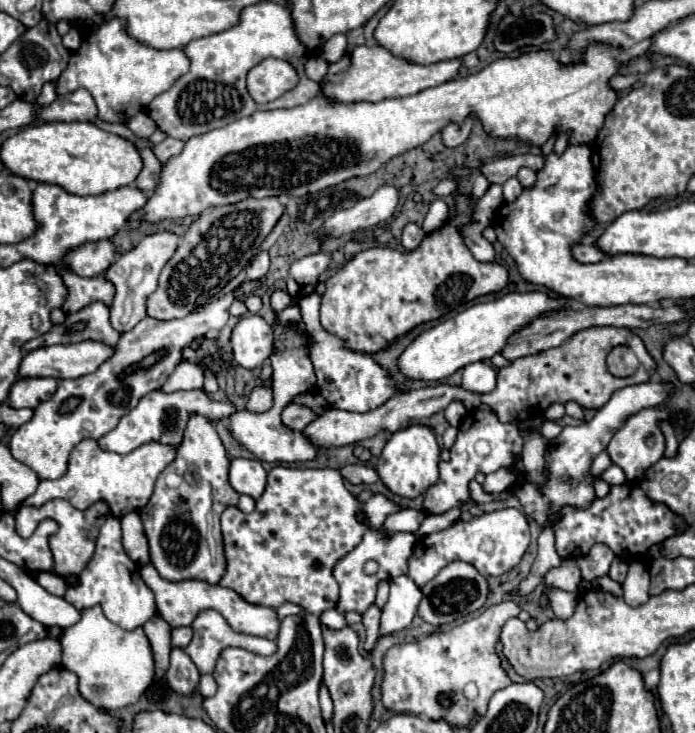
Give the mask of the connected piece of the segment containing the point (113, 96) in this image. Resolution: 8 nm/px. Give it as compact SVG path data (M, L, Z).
M111 18L71 54L71 62L57 82L57 94L67 96L81 86L95 98L97 114L103 122L127 124L127 120L131 120L141 108L147 108L155 96L167 92L179 76L187 74L189 64L191 62L183 50L151 48L129 36L123 18Z

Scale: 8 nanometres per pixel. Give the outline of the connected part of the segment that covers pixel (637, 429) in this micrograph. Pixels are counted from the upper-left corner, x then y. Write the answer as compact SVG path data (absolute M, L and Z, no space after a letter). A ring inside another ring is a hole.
M647 408L647 410L641 410L641 412L633 414L625 422L625 426L619 428L617 434L611 438L611 442L605 448L605 452L609 454L611 462L625 472L627 480L643 478L647 468L651 468L663 456L663 452L665 452L665 438L661 434L661 430L657 428L657 422L659 420L667 420L667 418L669 418L667 408Z

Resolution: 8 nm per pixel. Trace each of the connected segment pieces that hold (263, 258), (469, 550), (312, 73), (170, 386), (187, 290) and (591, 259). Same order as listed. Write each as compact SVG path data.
M259 252L255 256L255 260L245 268L247 280L261 280L269 270L269 254L267 252Z
M503 508L489 514L481 514L467 522L457 520L449 528L421 538L419 544L423 548L423 554L411 554L407 572L419 588L433 580L441 568L455 560L463 560L475 566L477 572L483 576L501 576L521 562L529 546L529 524L525 514L521 514L517 508Z
M311 58L309 62L307 62L307 66L305 66L305 74L311 78L311 80L315 80L315 82L321 82L323 80L323 76L327 74L327 62L323 62L323 58Z
M181 362L175 372L169 376L169 380L163 384L161 392L177 392L177 390L202 389L204 373L199 366L191 362Z
M275 196L273 198L245 198L237 204L205 210L183 234L173 258L165 264L159 276L157 290L147 298L147 316L155 320L175 320L175 318L185 318L199 306L207 304L219 290L223 290L223 286L231 278L235 278L245 268L247 262L251 262L251 258L259 252L261 242L269 236L271 228L277 224L283 212L285 212L285 206Z
M583 244L573 246L573 258L581 264L595 264L603 256L605 254L599 254L599 250L595 250L595 246L583 246Z

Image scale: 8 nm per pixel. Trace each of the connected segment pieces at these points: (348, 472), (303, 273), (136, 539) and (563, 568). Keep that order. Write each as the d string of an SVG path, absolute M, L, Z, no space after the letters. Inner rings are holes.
M345 464L339 472L351 484L373 484L379 480L375 470L365 464Z
M323 252L309 254L309 256L293 262L289 276L287 276L287 292L293 298L313 294L315 286L319 282L319 274L329 266L329 262L331 262L331 256L323 254Z
M129 512L121 518L121 528L123 528L123 546L133 562L139 562L139 566L149 562L149 550L147 550L147 540L143 534L143 524L137 512Z
M561 560L561 566L551 568L545 578L545 586L555 586L567 592L577 592L581 584L581 570L575 560Z

